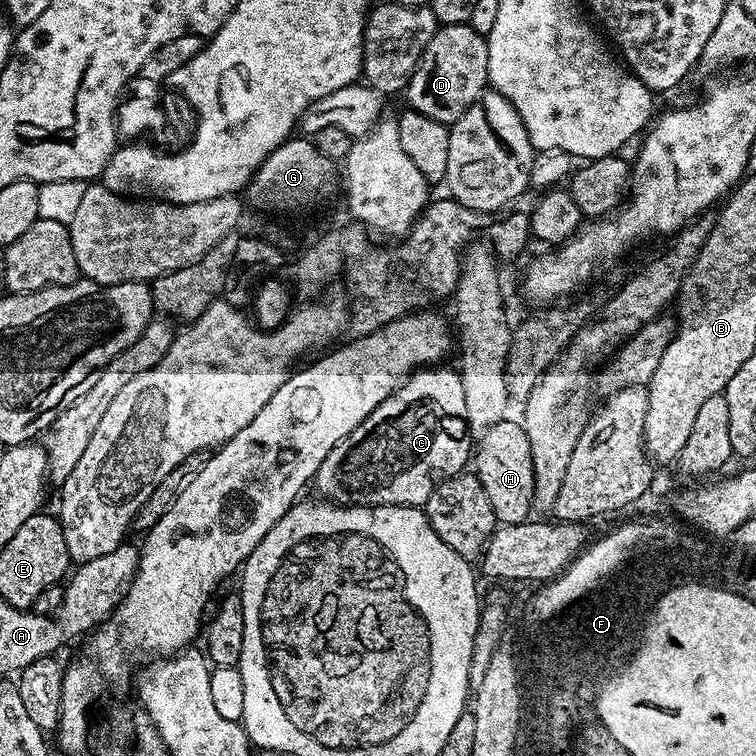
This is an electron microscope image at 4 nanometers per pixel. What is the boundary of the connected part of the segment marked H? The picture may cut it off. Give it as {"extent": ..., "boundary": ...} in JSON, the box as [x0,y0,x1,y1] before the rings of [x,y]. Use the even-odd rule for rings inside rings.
{"extent":[474,418,534,524],"boundary":[[[501,418],[489,424],[479,433],[480,441],[474,444],[474,474],[482,482],[482,490],[486,490],[486,498],[490,498],[490,506],[494,506],[494,514],[500,524],[523,524],[534,512],[534,462],[530,458],[530,440],[526,438],[526,430],[519,419]]]}

